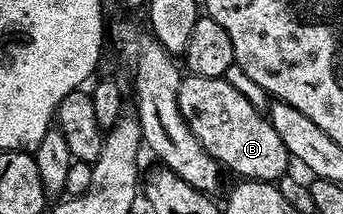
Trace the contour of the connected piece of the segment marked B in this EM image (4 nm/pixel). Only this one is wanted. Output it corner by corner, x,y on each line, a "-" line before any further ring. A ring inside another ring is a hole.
191,74
179,84
179,107
187,127
197,140
219,161
224,171
232,170
240,179
275,182
288,173
289,155
270,117
258,110
233,84
222,78

